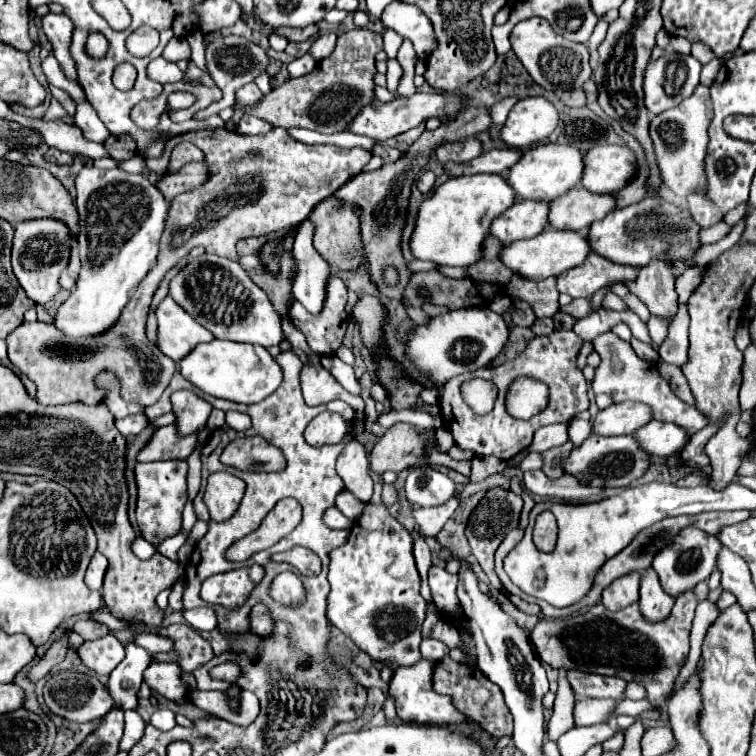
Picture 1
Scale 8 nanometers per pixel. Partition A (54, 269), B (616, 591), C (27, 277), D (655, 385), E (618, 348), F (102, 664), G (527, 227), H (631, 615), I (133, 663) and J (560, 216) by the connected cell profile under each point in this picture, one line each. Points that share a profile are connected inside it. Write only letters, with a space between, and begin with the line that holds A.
A C
B
D E
F
G
H
I
J

